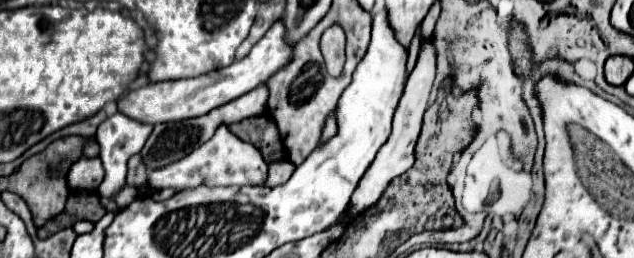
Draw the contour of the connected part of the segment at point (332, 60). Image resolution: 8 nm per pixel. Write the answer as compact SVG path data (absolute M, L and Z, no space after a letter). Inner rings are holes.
M329 27L321 37L321 53L331 75L341 75L345 63L345 33L341 27Z

